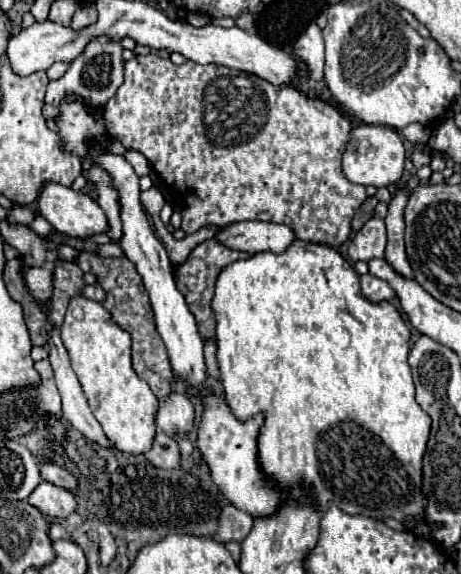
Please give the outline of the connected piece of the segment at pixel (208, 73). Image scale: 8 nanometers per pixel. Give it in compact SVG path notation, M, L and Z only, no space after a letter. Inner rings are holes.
M147 54L147 56L135 56L133 60L125 62L125 82L117 90L117 94L107 102L103 116L105 116L109 138L119 140L125 148L135 148L141 154L145 154L145 158L151 162L151 168L163 178L163 182L171 190L175 190L179 194L179 198L183 200L183 212L181 212L183 226L181 228L185 230L185 234L193 234L205 224L227 226L227 224L235 224L235 222L243 222L243 220L265 220L265 222L283 222L283 224L291 226L299 240L337 248L349 238L351 218L353 218L355 210L367 198L365 186L349 182L341 170L341 154L343 154L345 144L349 142L349 136L351 136L351 122L331 104L327 104L319 98L311 98L311 96L295 90L293 86L277 88L277 86L269 84L267 80L261 80L259 76L237 72L233 68L221 68L217 64L199 66L197 62L187 60L185 64L175 66L171 60L163 60L157 54ZM231 82L253 82L253 86L237 88Z

